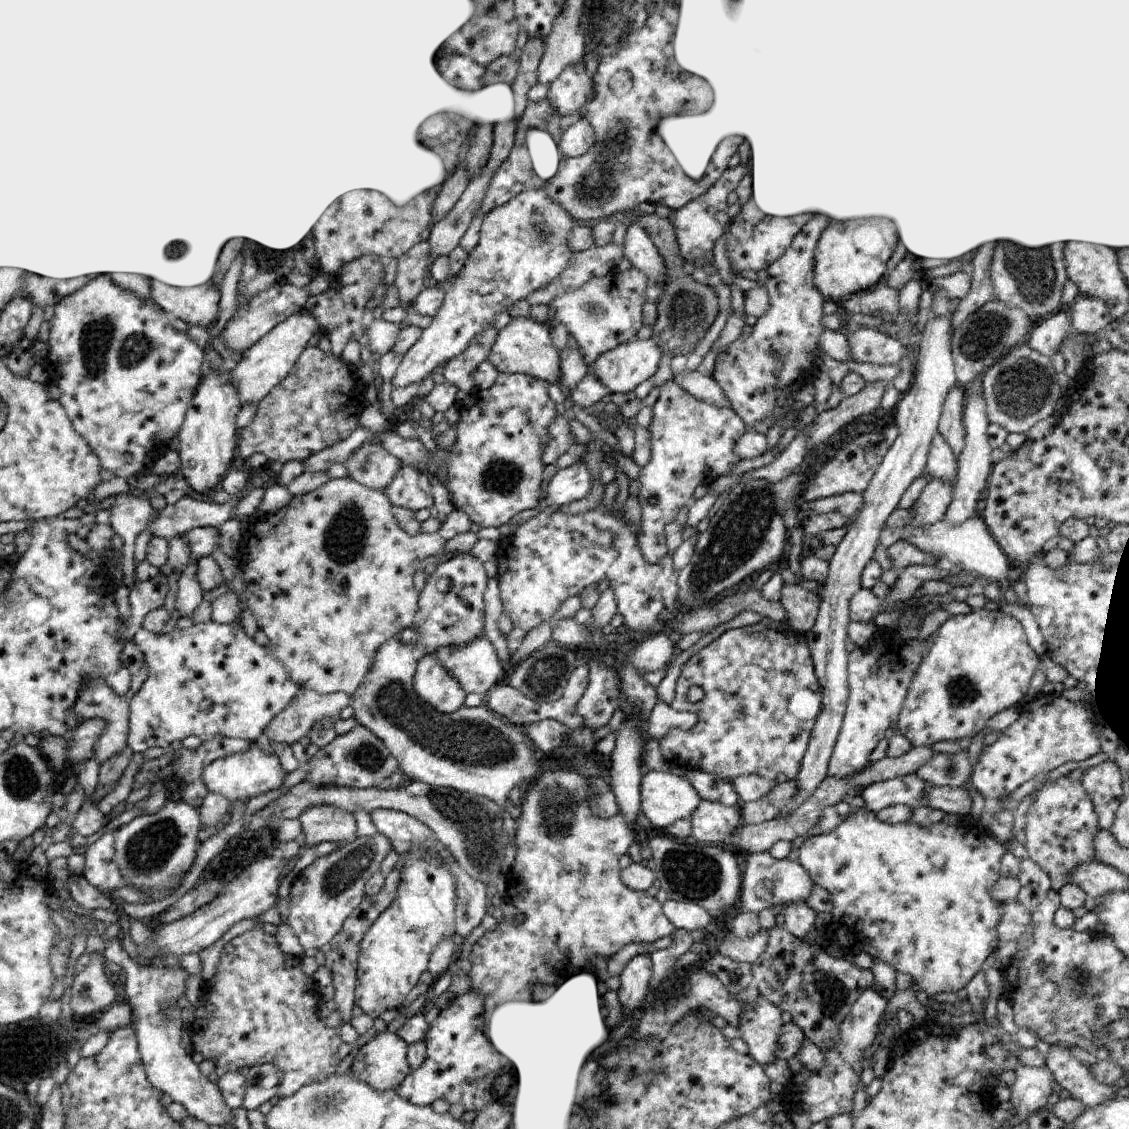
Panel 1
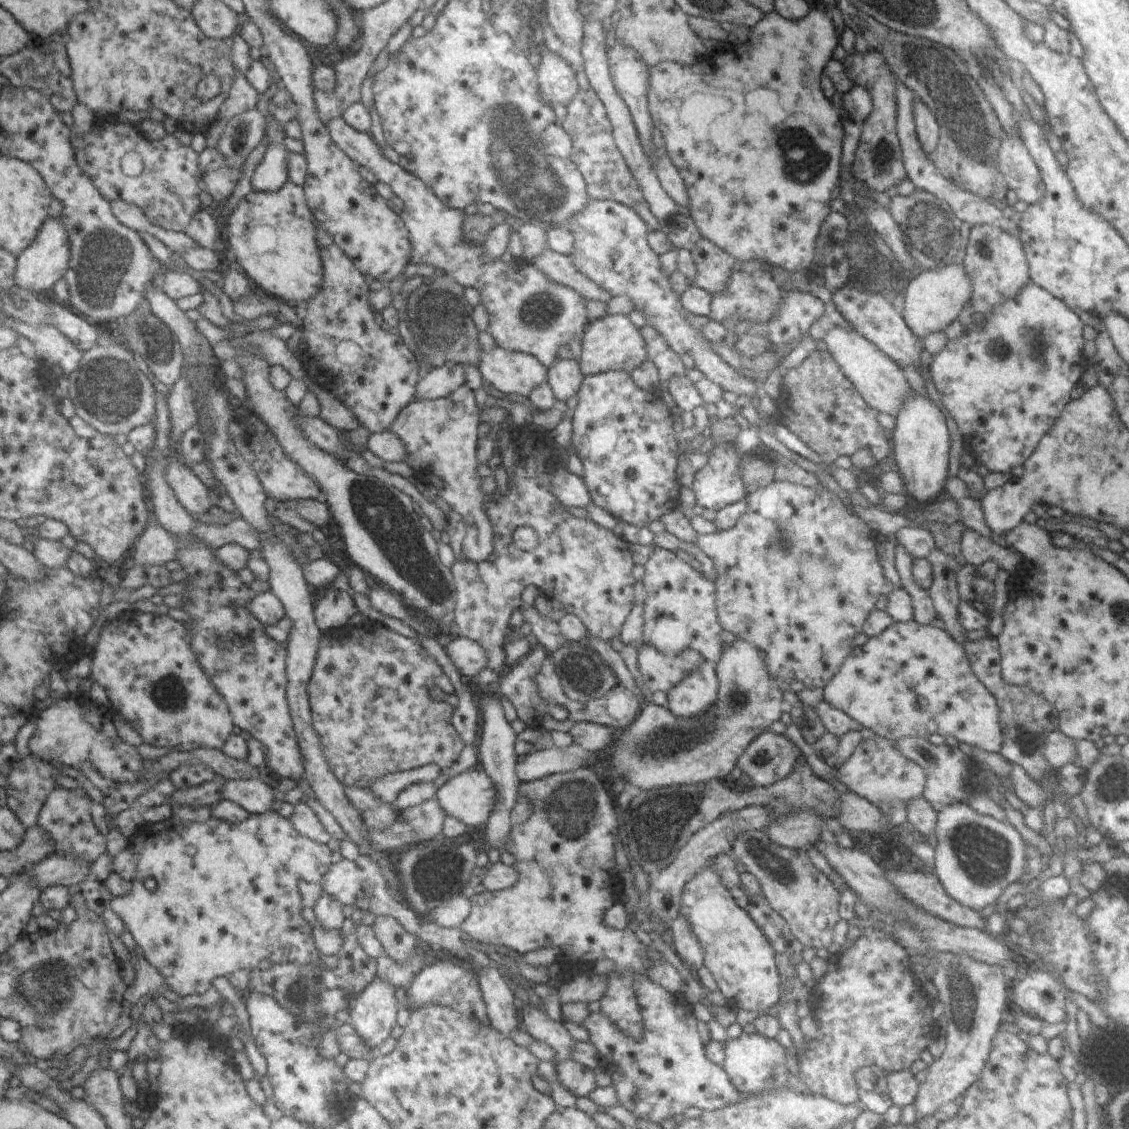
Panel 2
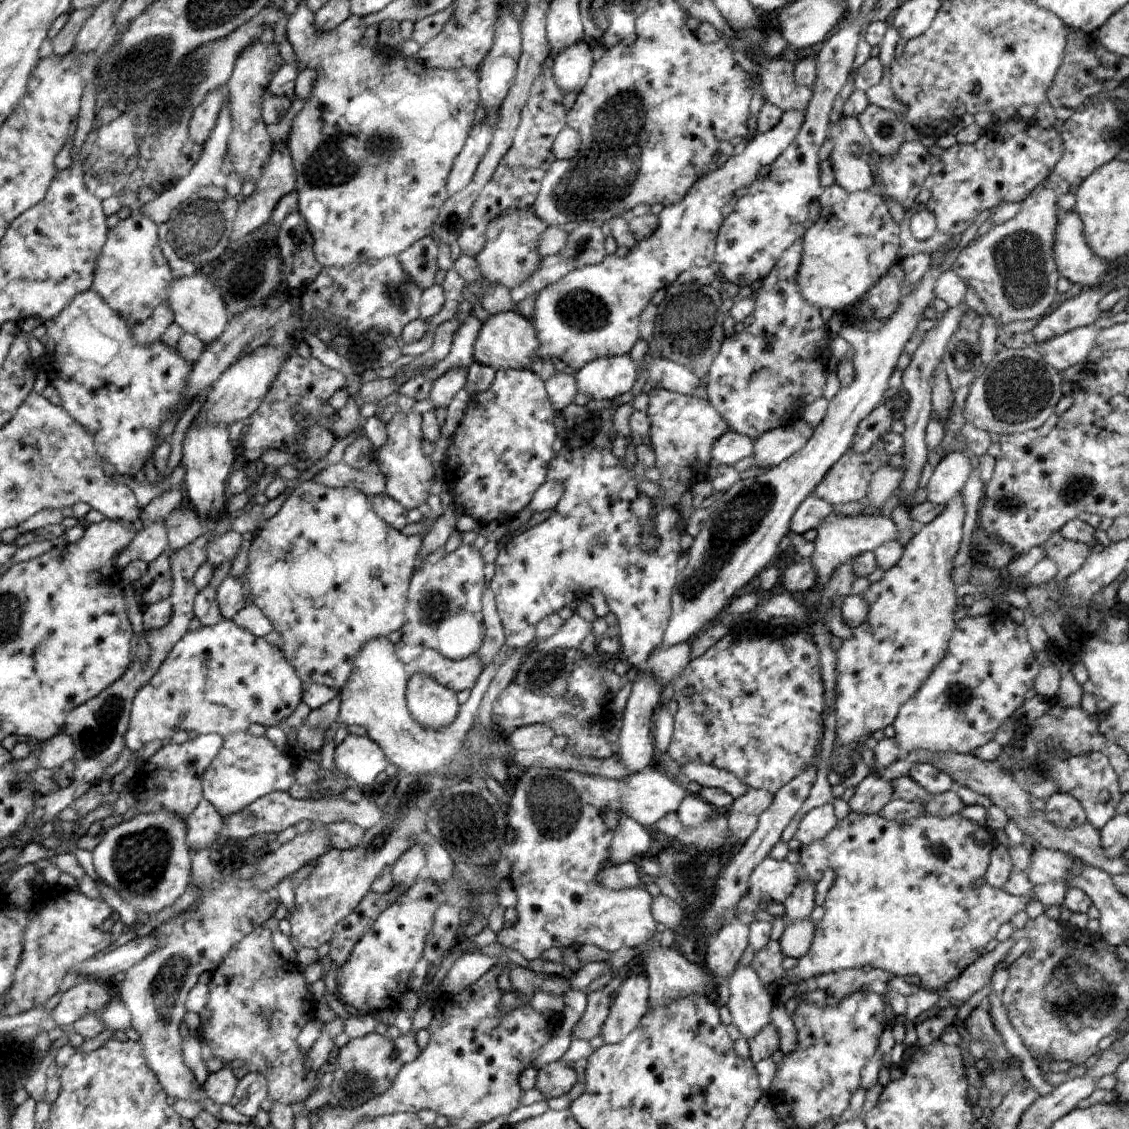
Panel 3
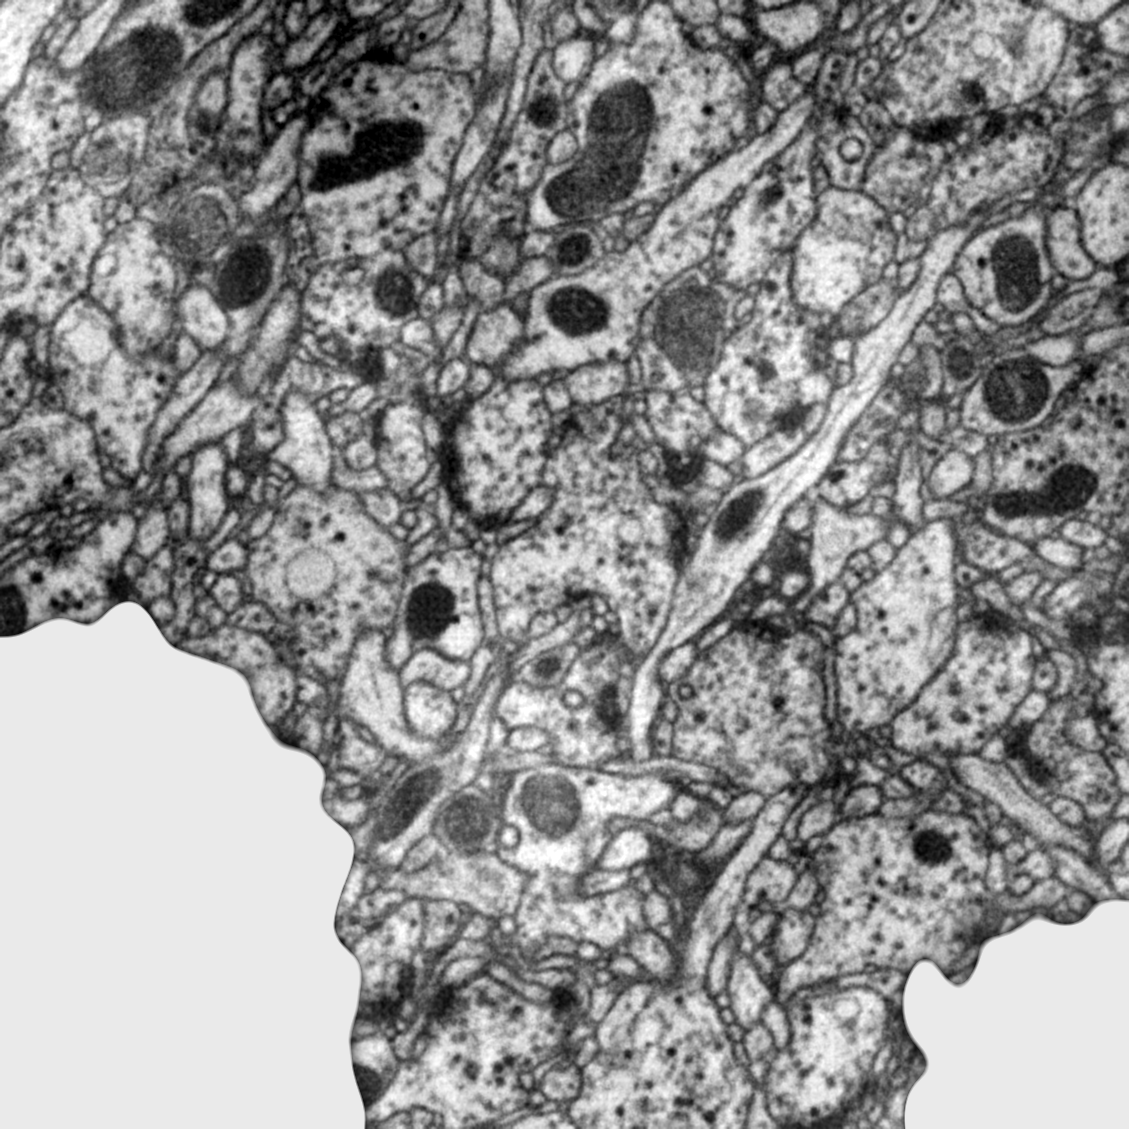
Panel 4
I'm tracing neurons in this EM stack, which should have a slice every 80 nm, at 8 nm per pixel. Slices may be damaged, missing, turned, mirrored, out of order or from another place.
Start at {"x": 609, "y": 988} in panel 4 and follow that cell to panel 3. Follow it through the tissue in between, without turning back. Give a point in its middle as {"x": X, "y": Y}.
{"x": 599, "y": 1003}

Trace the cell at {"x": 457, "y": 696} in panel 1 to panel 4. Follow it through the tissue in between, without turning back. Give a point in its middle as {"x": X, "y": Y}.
{"x": 432, "y": 713}

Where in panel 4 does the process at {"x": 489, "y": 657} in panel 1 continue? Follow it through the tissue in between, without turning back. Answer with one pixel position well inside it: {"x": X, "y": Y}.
{"x": 427, "y": 665}

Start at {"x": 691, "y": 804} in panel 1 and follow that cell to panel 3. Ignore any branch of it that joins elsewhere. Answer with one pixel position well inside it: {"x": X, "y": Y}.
{"x": 555, "y": 865}

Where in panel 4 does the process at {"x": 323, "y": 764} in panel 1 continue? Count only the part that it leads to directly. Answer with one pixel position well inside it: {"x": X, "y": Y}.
{"x": 358, "y": 756}

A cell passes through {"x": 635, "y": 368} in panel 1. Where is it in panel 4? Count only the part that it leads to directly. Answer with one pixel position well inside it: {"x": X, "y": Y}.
{"x": 596, "y": 383}

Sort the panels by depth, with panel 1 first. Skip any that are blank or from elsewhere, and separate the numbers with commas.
1, 2, 3, 4

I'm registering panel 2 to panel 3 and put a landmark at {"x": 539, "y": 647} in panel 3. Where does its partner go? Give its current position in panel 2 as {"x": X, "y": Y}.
{"x": 589, "y": 647}

